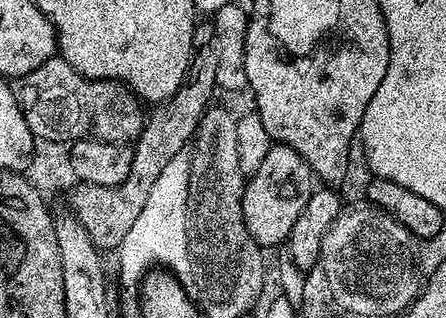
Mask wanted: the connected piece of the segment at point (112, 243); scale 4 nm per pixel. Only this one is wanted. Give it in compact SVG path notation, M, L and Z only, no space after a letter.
M195 24L192 31L192 52L190 66L184 75L182 85L166 101L155 104L149 110L142 126L142 134L133 142L132 171L128 171L128 179L116 187L100 187L85 183L75 184L70 193L69 212L75 213L92 243L99 250L117 250L124 235L131 230L147 202L148 191L167 166L168 161L180 155L191 144L193 135L198 130L198 124L205 115L208 106L215 100L214 93L218 89L216 83L216 63L218 62L218 48L213 24Z

